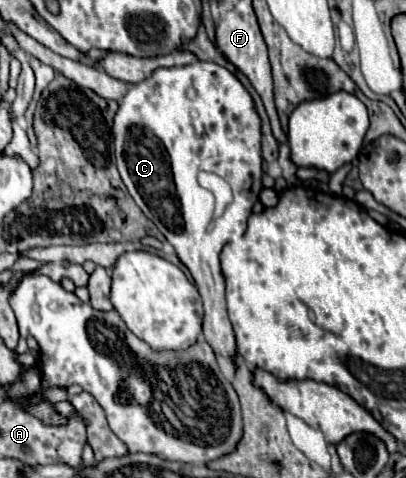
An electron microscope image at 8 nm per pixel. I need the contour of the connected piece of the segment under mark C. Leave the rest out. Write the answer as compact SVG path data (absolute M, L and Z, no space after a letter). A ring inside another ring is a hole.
M196 61L196 63L190 63L190 65L184 65L181 67L168 67L168 69L158 69L150 75L150 79L144 79L142 83L132 83L128 85L128 91L126 95L122 97L120 105L118 105L118 111L114 115L114 125L112 125L112 135L114 135L114 155L116 155L116 165L118 165L118 173L130 193L130 197L136 201L136 205L142 209L142 213L160 229L160 233L168 239L168 243L176 249L176 255L180 257L180 261L190 269L194 281L196 281L196 287L200 291L200 297L204 301L204 335L206 335L206 341L212 345L212 349L216 353L222 353L226 357L232 357L234 351L236 351L236 339L234 339L234 331L232 331L232 323L228 319L228 311L226 311L226 279L222 275L222 269L220 269L220 253L222 249L226 247L226 243L232 243L234 239L240 239L244 233L246 233L246 223L248 223L248 215L252 215L252 207L254 203L258 201L258 195L262 191L262 123L260 123L260 117L256 113L256 107L254 107L254 101L248 93L248 89L240 83L240 79L230 73L226 67L220 67L216 63L210 61ZM200 171L212 171L216 175L220 175L222 179L228 181L228 185L232 187L232 193L234 193L234 201L228 205L226 209L226 223L224 223L224 233L216 233L216 243L214 243L214 237L212 233L208 231L208 223L210 223L210 215L212 215L212 195L200 187L198 183L198 173Z

